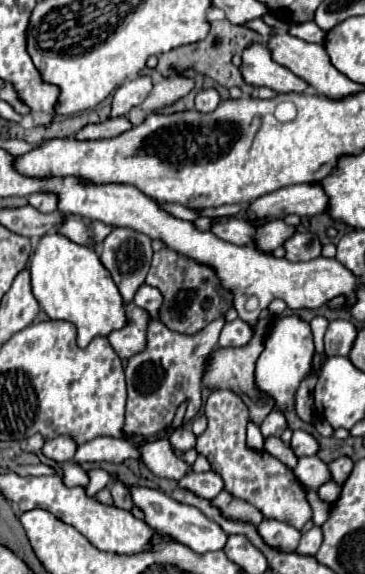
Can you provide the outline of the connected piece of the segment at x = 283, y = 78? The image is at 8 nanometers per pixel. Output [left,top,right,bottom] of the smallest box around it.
[240,40,308,92]

